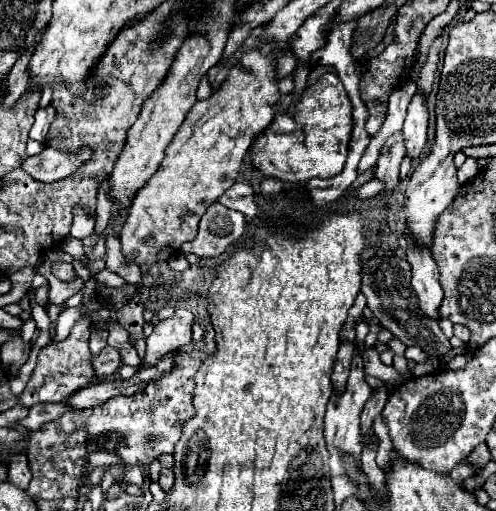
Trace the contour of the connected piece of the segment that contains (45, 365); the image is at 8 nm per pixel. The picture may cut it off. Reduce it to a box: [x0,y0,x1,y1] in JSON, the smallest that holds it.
[17,317,94,408]

